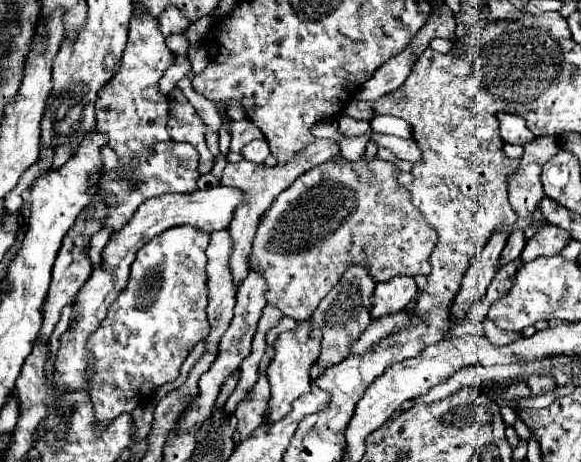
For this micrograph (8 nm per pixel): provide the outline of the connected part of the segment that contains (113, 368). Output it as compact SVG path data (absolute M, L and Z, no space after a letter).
M182 225L168 229L166 233L148 241L132 263L130 281L120 297L110 305L106 319L100 327L90 335L88 349L96 357L96 367L92 375L92 391L90 399L94 405L94 415L100 425L110 423L120 413L132 413L136 407L148 405L154 399L154 391L160 385L172 383L184 359L192 351L192 347L206 339L210 333L210 325L206 319L208 305L208 275L206 275L206 247L210 241L210 233Z

